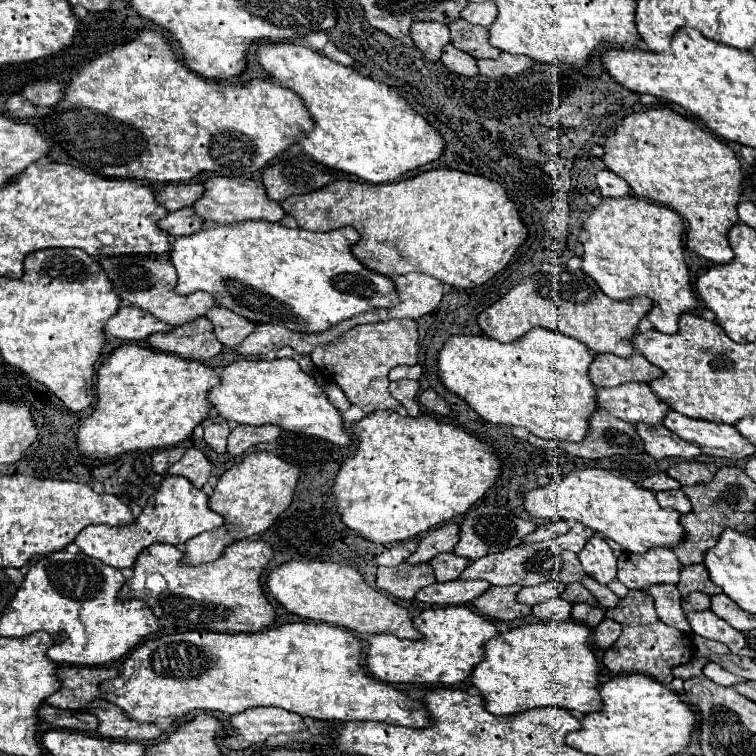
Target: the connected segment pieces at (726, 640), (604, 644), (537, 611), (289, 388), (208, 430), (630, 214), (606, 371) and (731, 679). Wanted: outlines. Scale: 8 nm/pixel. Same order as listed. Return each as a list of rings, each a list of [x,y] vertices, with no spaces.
[[[712,610],[692,612],[692,614],[686,614],[686,618],[688,618],[694,634],[726,644],[732,654],[738,654],[746,646],[744,634],[738,632],[736,628],[732,628],[726,620],[718,618]]]
[[[604,618],[604,620],[600,622],[600,626],[594,628],[594,646],[596,646],[598,650],[610,648],[610,646],[618,640],[620,632],[622,632],[622,628],[620,628],[618,622],[614,622],[612,618]]]
[[[556,596],[556,598],[550,598],[548,602],[536,604],[532,608],[532,614],[546,622],[566,622],[570,618],[570,610],[572,610],[572,604]]]
[[[236,360],[222,368],[220,384],[208,392],[208,400],[224,420],[238,424],[276,424],[282,430],[316,436],[338,446],[350,444],[350,436],[344,432],[338,410],[330,404],[324,390],[316,380],[304,374],[296,360]]]
[[[214,422],[214,424],[204,428],[206,444],[218,454],[226,452],[226,438],[228,438],[228,434],[230,434],[230,424],[228,422]]]
[[[636,196],[602,198],[602,202],[590,210],[582,228],[588,232],[588,240],[582,244],[582,270],[614,300],[632,296],[652,298],[652,310],[646,318],[656,330],[676,334],[678,316],[694,310],[698,304],[684,262],[684,226],[680,216],[666,206],[650,204]]]
[[[634,352],[628,358],[620,358],[614,354],[598,354],[594,356],[588,378],[596,388],[620,386],[626,382],[650,382],[662,376],[662,370],[650,364],[640,352]]]
[[[706,662],[706,664],[704,664],[704,676],[710,678],[712,682],[720,684],[720,686],[732,686],[732,684],[736,684],[736,682],[742,682],[738,676],[726,672],[726,670],[724,670],[722,666],[718,666],[716,662]]]

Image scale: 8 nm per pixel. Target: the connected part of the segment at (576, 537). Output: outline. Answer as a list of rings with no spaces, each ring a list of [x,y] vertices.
[[[572,524],[572,528],[564,534],[564,536],[558,536],[556,538],[556,544],[560,546],[560,548],[564,548],[564,550],[570,550],[570,552],[580,552],[582,548],[584,548],[584,544],[594,536],[596,532],[594,530],[590,530],[590,528],[586,528],[584,524]]]

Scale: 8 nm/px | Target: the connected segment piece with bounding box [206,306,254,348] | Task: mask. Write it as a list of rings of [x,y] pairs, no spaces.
[[[214,306],[212,310],[208,310],[206,318],[212,322],[216,338],[228,348],[238,346],[254,330],[252,322],[240,318],[238,314],[232,314],[232,310],[224,310],[222,306]]]

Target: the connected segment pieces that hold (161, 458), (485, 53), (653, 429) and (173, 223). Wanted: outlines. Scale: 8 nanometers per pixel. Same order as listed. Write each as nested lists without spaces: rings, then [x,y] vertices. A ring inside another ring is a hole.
[[[172,446],[172,448],[162,448],[162,450],[156,450],[152,454],[152,466],[158,474],[166,474],[168,468],[178,462],[184,454],[184,448],[182,446]]]
[[[456,20],[448,24],[452,34],[452,46],[460,48],[462,52],[474,56],[474,58],[498,58],[500,50],[488,44],[488,28],[474,26],[466,20]]]
[[[636,424],[636,432],[640,434],[640,440],[644,442],[644,450],[652,456],[652,458],[668,458],[668,456],[678,456],[684,460],[690,460],[700,452],[698,446],[684,442],[682,438],[678,438],[676,434],[672,434],[668,428],[664,426],[652,426],[652,424]]]
[[[184,208],[184,210],[174,210],[170,212],[166,218],[162,218],[158,222],[160,230],[168,232],[170,236],[188,236],[188,234],[194,234],[202,228],[204,220],[200,216],[194,214],[192,208]]]

